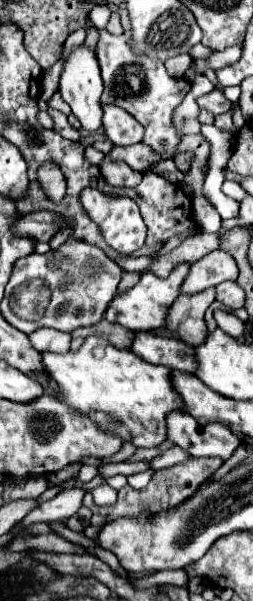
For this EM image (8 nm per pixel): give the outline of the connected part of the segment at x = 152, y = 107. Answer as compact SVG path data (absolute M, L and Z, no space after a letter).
M98 28L98 32L100 32L100 40L96 46L96 58L100 64L102 76L104 76L102 102L112 102L112 104L124 108L126 112L130 112L144 126L142 144L160 152L162 158L172 158L172 152L174 152L176 144L180 142L180 136L172 128L170 118L172 118L172 110L186 96L190 82L168 76L162 62L154 62L146 56L136 56L130 50L128 34L112 36L106 28Z

